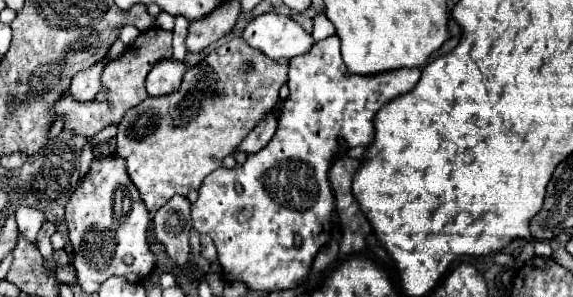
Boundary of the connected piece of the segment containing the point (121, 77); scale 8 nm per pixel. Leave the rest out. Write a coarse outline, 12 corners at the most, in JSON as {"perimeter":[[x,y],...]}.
{"perimeter":[[143,31],[101,73],[105,101],[69,91],[53,121],[91,139],[147,99],[145,77],[171,57],[171,31]]}

